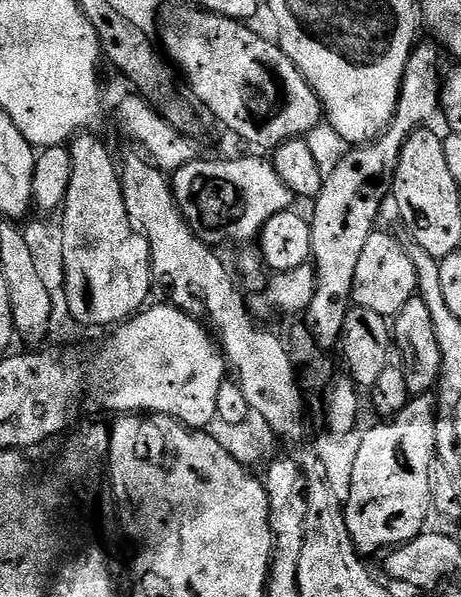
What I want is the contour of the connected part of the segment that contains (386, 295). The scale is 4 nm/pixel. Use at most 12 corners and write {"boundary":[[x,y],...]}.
{"boundary":[[374,232],[352,305],[392,319],[418,293],[412,253]]}

